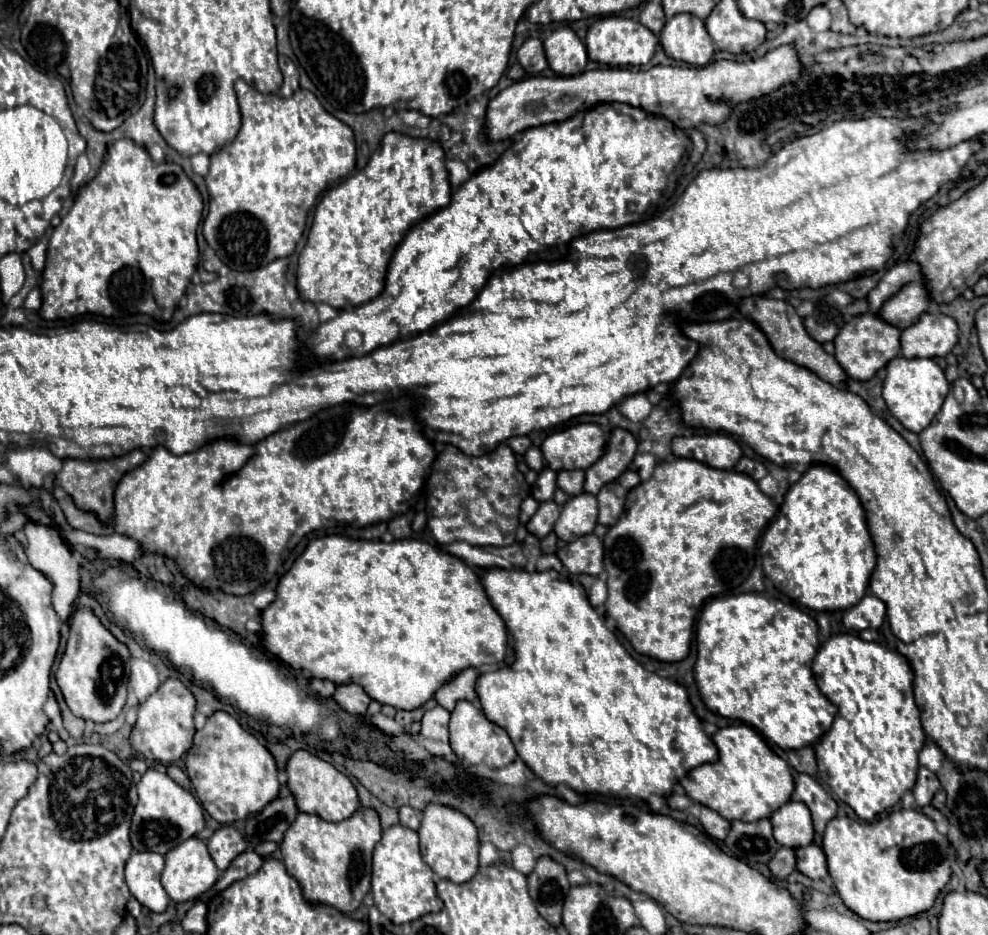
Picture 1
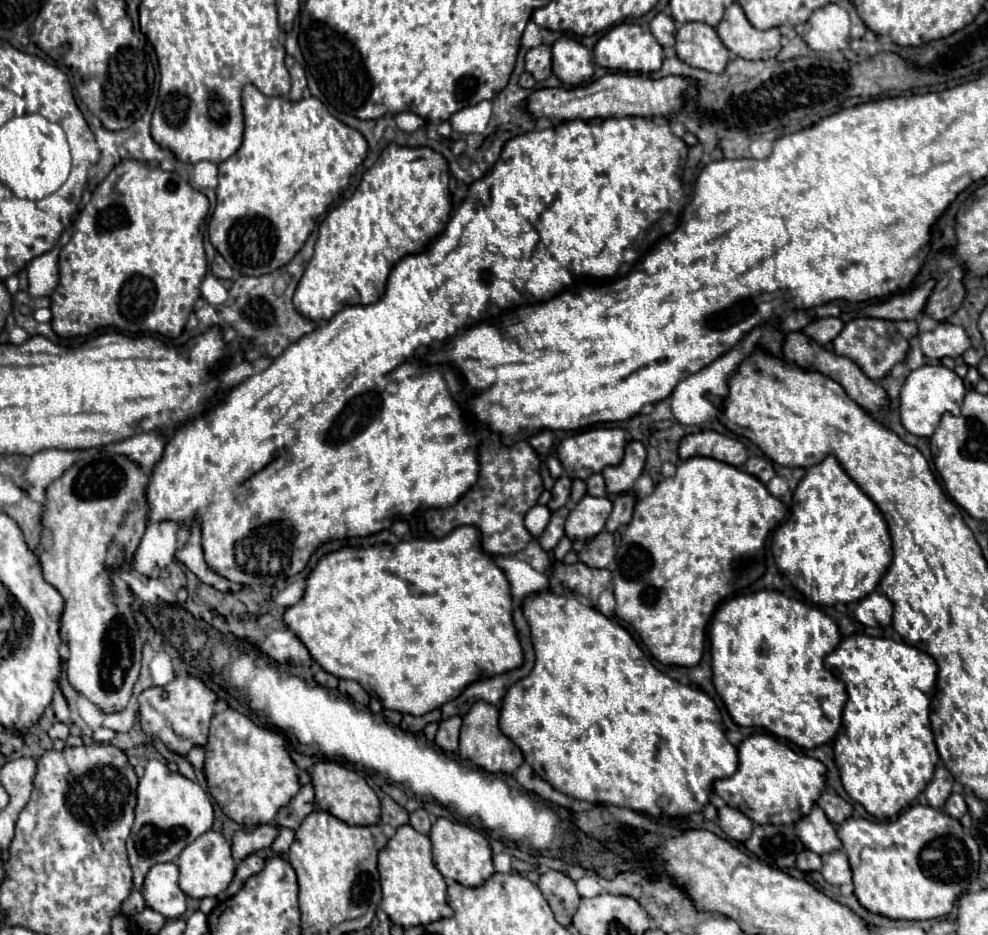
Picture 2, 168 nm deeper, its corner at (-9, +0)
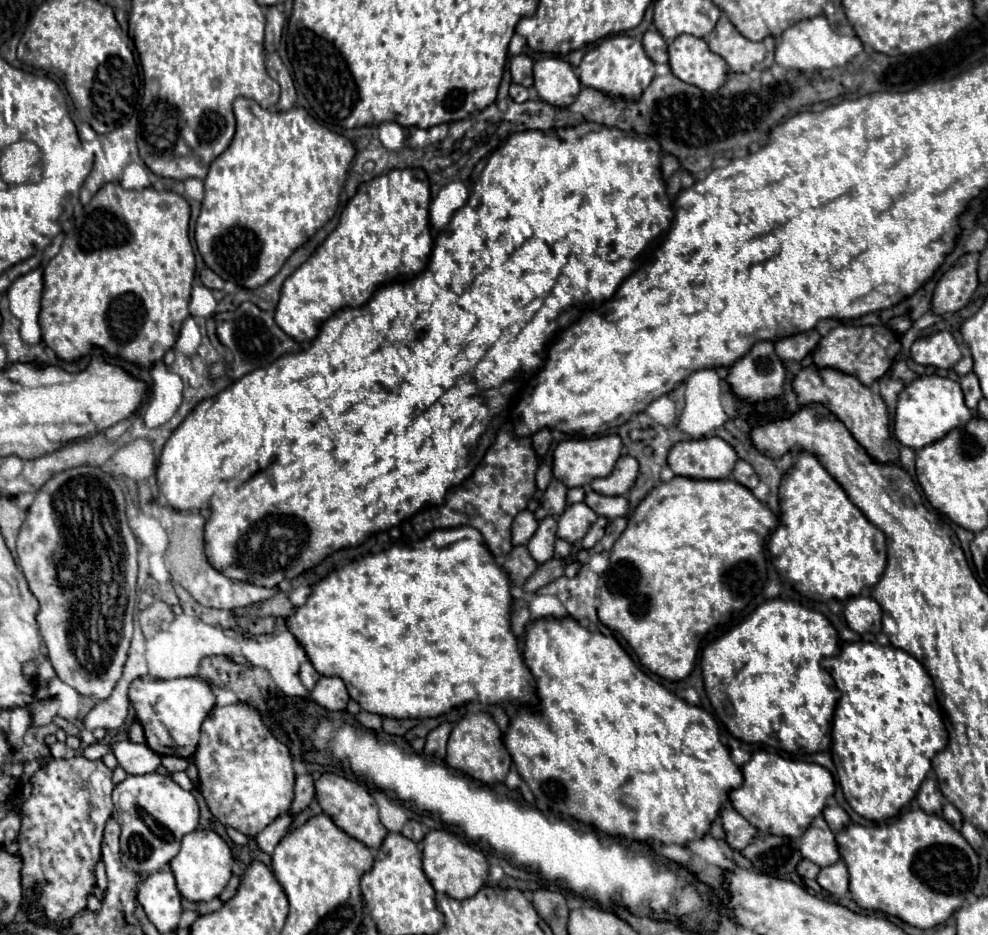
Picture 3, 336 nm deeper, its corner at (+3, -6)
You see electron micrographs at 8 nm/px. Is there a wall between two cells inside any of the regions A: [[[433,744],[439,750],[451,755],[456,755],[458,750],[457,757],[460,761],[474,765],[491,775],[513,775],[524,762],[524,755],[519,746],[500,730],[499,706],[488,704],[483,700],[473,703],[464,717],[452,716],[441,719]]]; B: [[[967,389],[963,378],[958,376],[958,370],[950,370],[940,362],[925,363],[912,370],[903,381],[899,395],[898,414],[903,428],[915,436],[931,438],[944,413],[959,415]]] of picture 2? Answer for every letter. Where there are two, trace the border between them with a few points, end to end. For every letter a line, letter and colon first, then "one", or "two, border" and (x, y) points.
A: two, border (462, 717), (458, 732), (458, 751)
B: one

